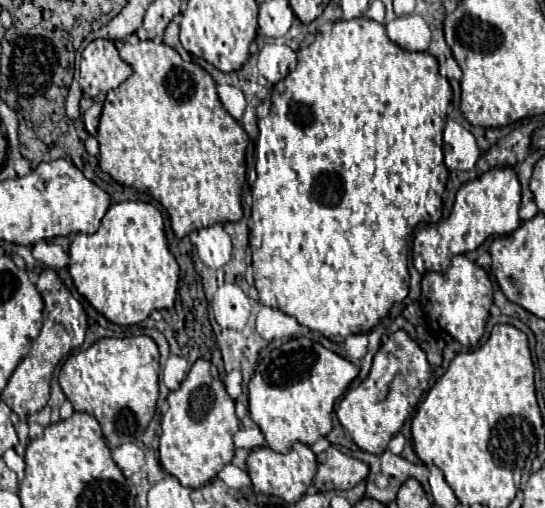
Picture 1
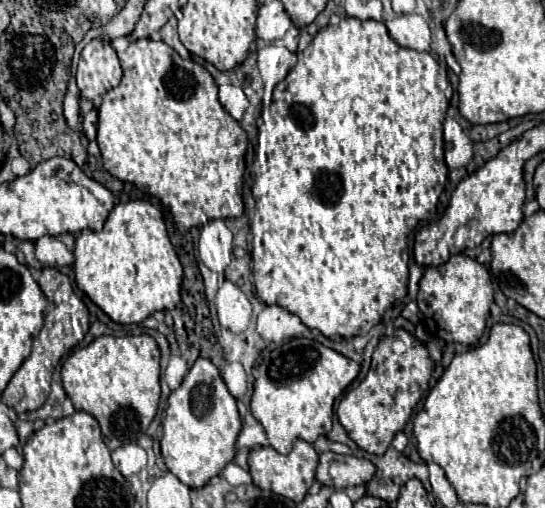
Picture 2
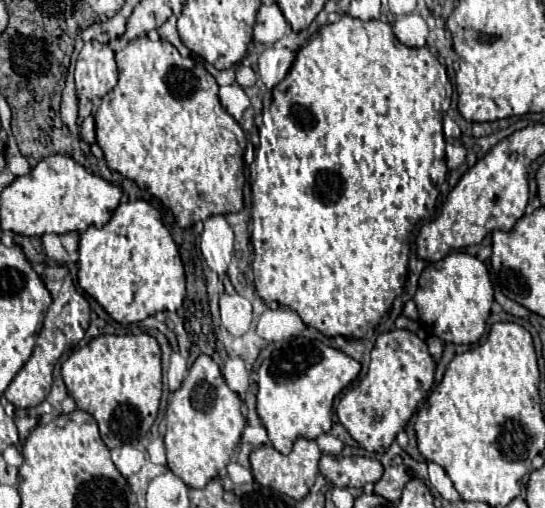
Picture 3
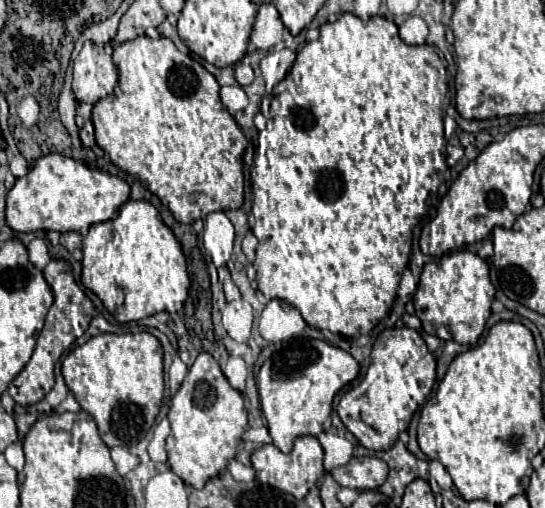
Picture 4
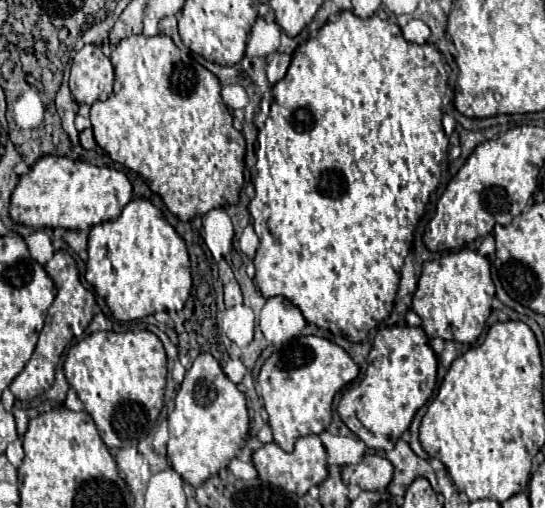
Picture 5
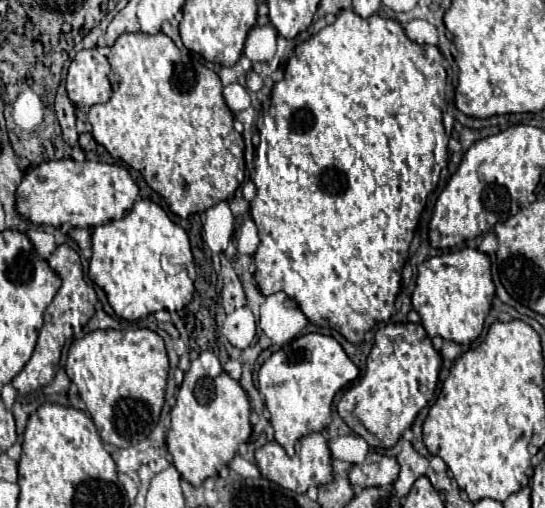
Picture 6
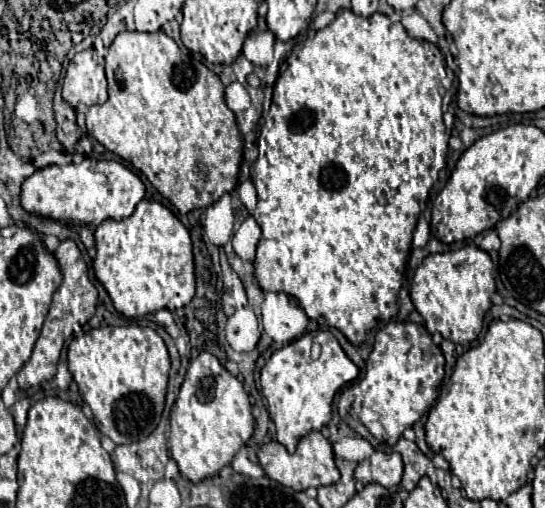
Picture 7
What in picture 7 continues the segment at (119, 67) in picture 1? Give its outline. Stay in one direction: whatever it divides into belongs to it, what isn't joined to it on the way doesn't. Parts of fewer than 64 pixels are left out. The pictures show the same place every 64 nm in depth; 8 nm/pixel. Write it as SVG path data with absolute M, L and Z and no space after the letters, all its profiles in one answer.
M94 50L78 52L66 70L62 96L70 106L94 106L108 100L104 58Z

